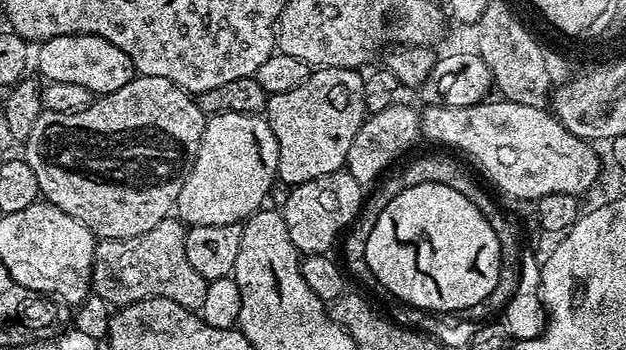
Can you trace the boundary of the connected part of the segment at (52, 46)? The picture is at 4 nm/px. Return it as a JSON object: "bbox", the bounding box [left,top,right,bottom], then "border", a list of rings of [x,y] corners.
{"bbox":[34,34,137,96],"border":[[[67,34],[54,36],[50,40],[39,43],[34,54],[34,66],[48,82],[62,84],[82,84],[94,96],[103,96],[118,92],[118,88],[126,88],[132,78],[137,77],[130,56],[122,48],[114,48],[110,40],[102,40],[97,34]]]}

